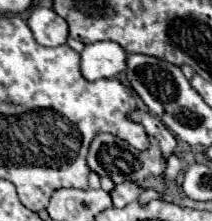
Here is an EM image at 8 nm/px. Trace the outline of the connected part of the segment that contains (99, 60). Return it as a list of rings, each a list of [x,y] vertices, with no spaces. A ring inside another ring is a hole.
[[[111,40],[87,44],[81,52],[81,74],[87,82],[115,78],[125,70],[125,58],[125,50]]]

